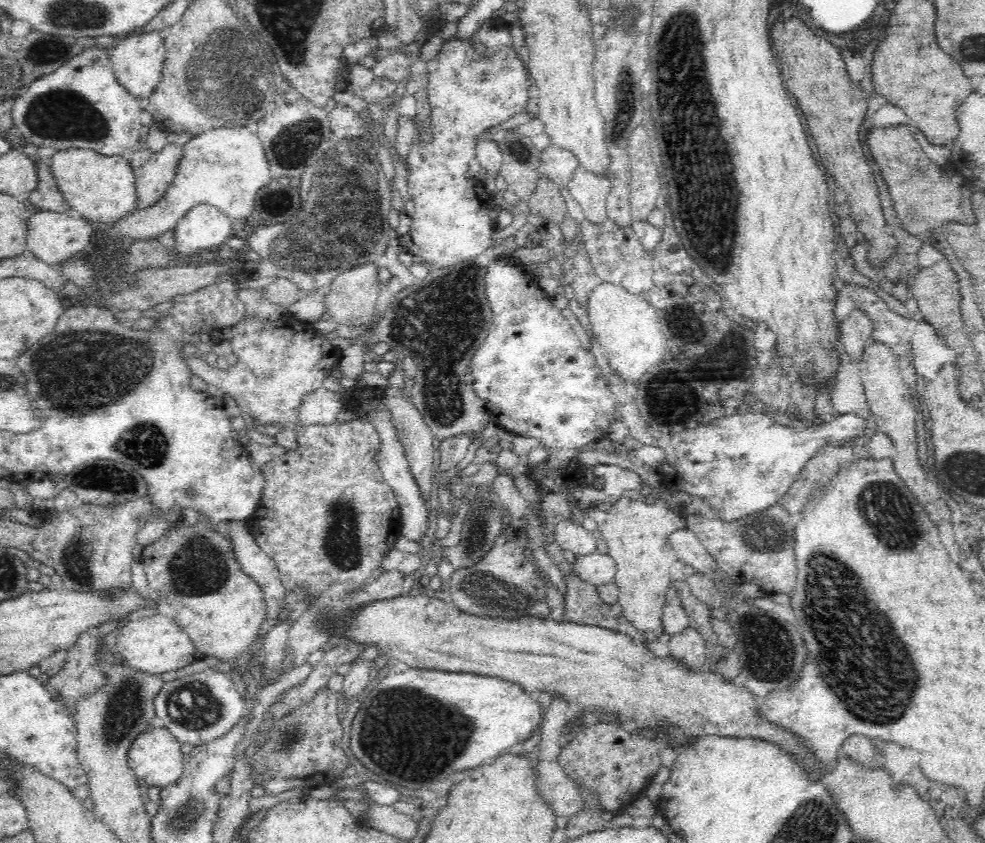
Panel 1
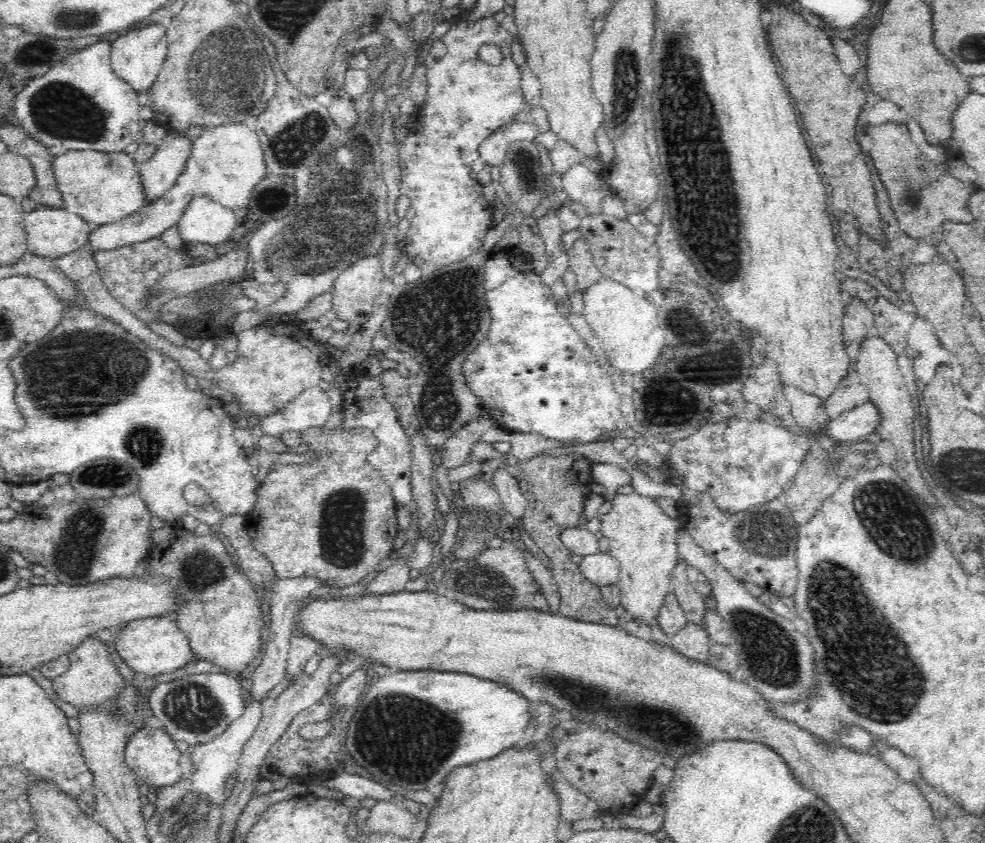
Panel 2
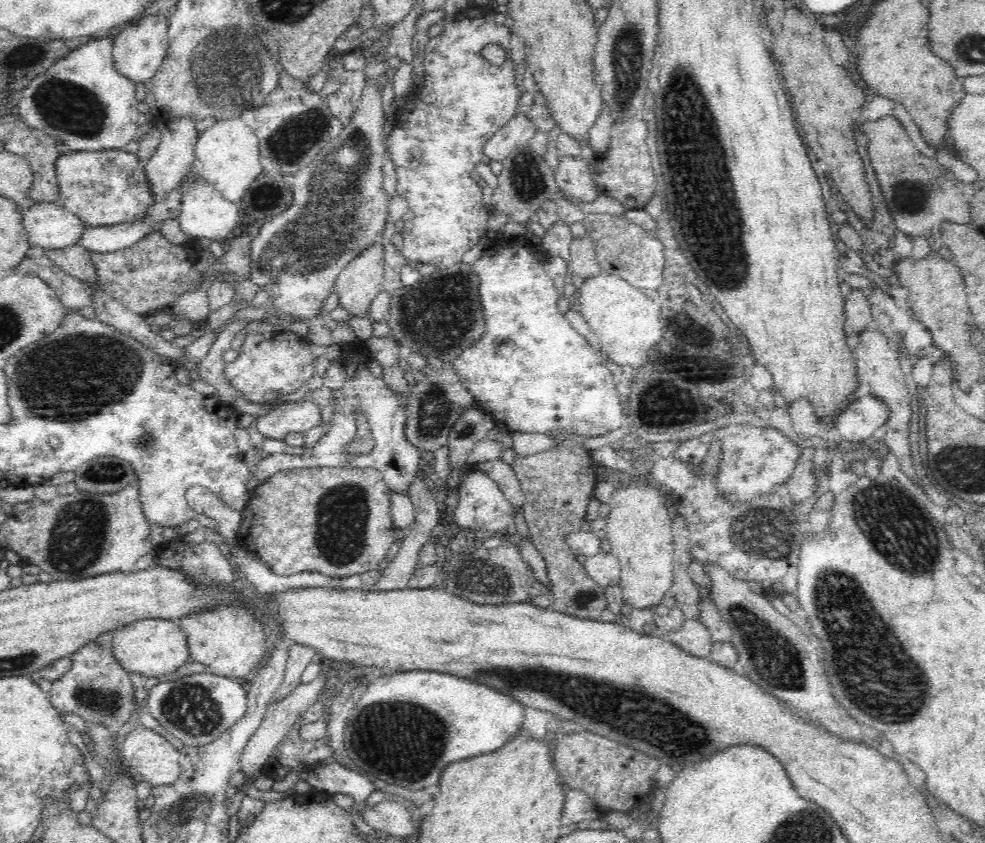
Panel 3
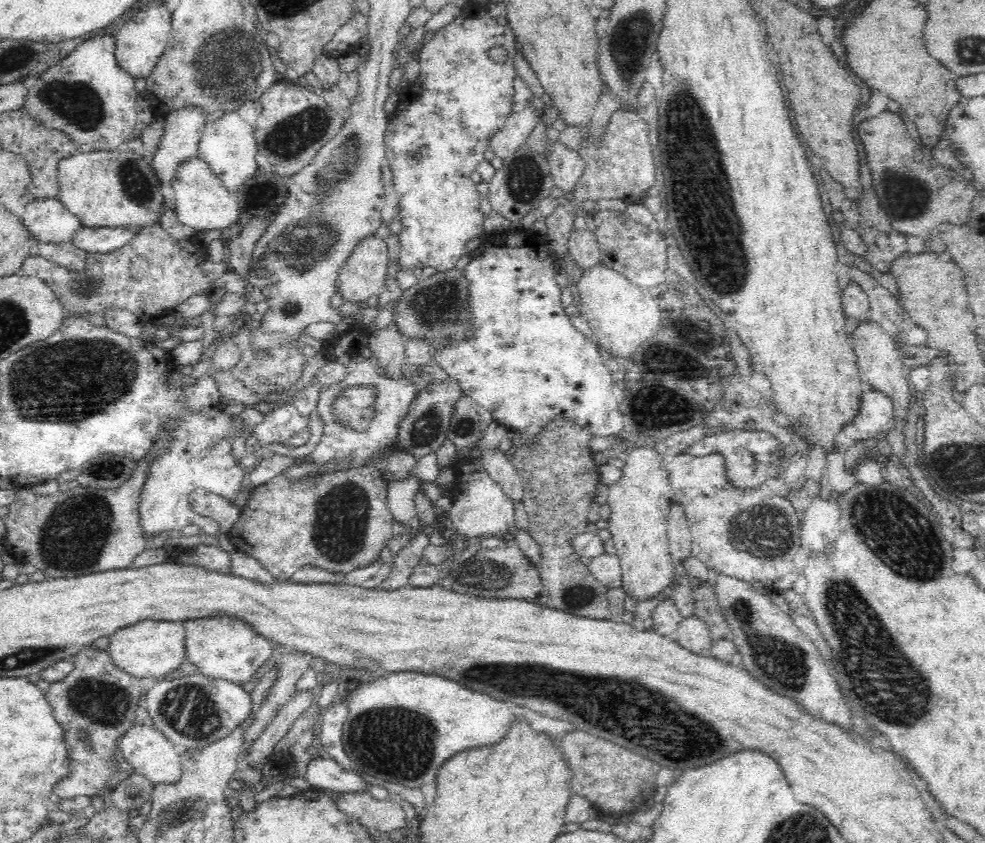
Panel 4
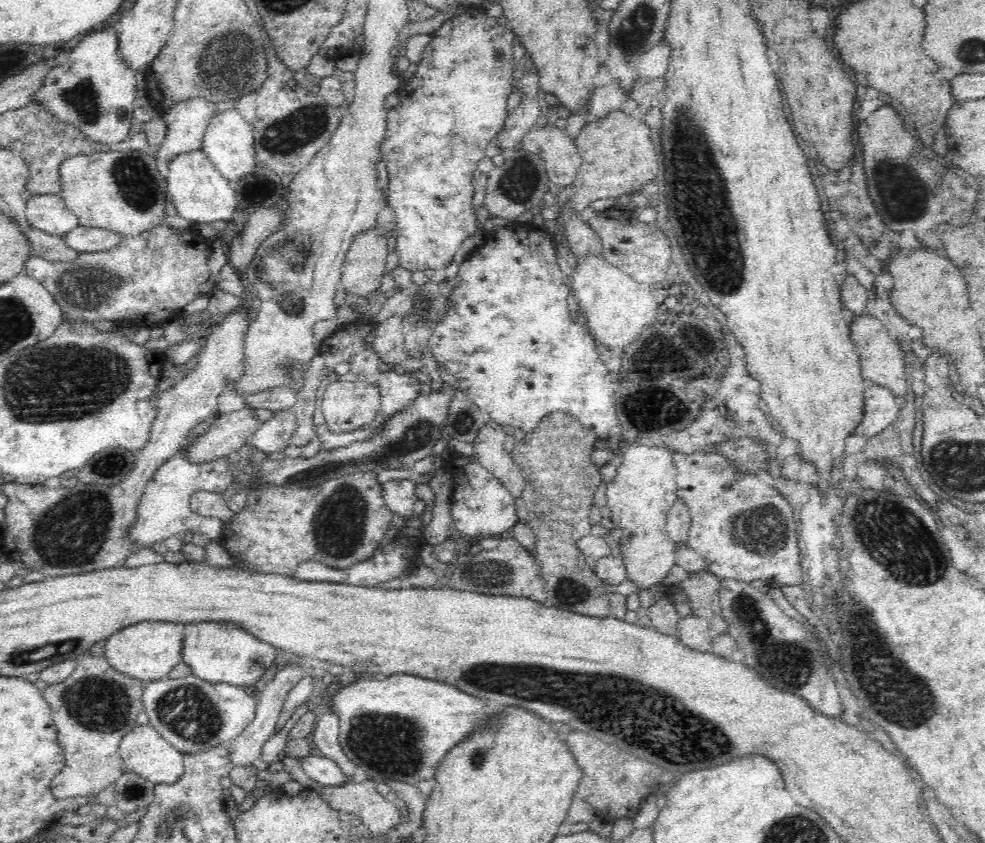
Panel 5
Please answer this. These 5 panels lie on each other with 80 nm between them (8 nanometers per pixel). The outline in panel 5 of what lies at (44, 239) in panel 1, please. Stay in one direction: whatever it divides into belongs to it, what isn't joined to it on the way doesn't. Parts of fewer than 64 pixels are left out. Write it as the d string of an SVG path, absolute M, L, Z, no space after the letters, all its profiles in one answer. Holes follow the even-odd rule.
M59 194L33 195L25 210L27 223L46 234L63 238L79 225Z

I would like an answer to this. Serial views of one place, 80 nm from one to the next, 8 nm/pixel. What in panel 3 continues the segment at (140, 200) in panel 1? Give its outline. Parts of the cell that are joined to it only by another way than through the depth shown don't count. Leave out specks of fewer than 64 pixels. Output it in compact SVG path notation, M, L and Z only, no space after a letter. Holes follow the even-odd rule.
M184 118L184 120L170 120L162 123L156 122L158 131L161 133L160 142L156 152L147 160L142 167L145 169L146 180L150 190L156 198L160 194L166 194L168 190L178 188L183 178L191 168L191 162L195 160L195 142L199 137L195 120Z

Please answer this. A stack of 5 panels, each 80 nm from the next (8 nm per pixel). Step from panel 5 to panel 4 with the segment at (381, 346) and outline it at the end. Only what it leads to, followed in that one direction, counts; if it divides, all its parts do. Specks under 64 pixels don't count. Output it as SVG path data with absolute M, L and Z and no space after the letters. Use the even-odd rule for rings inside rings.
M391 324L385 329L371 329L368 335L369 349L378 360L378 366L384 367L385 375L392 380L401 380L407 357L402 335Z

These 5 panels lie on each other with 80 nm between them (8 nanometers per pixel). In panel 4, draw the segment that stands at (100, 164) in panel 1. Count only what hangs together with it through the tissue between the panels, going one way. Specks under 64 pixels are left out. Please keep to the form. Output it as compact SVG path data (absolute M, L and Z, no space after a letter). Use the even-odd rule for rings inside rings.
M123 148L111 151L88 149L60 159L57 166L59 178L59 200L65 208L75 214L84 227L144 227L159 222L162 214L163 196L156 177L151 169L150 158L144 158L142 152L132 152Z

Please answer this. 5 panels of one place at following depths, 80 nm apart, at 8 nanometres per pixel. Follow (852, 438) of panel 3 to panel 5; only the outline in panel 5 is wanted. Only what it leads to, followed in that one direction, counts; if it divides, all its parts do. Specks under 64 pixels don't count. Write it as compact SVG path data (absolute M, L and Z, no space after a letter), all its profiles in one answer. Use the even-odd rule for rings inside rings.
M874 384L864 391L863 415L854 436L877 436L888 428L898 416L900 403L887 388Z

